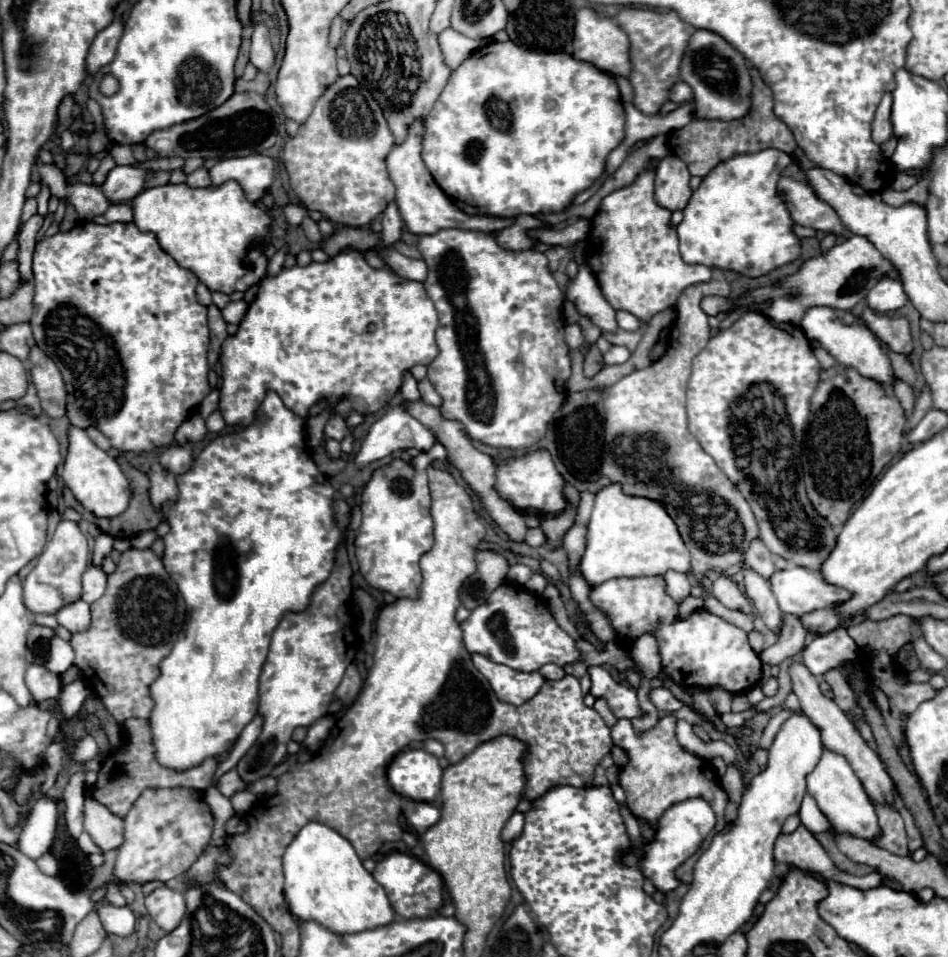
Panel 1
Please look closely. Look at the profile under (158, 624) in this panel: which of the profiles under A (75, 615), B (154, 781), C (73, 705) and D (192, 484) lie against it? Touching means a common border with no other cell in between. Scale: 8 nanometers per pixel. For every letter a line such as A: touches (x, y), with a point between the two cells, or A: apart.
A: touches (89, 625)
B: touches (135, 718)
C: touches (87, 685)
D: touches (175, 641)

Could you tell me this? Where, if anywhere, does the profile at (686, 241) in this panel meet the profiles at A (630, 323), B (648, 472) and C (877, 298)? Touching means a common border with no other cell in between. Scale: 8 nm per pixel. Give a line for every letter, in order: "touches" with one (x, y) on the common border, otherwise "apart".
A: apart
B: touches (718, 267)
C: apart

